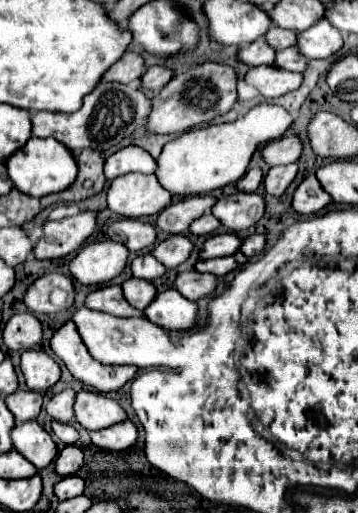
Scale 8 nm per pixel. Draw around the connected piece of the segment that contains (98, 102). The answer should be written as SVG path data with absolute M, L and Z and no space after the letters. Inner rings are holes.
M98 83L94 91L90 91L82 99L82 107L78 113L32 113L30 121L34 137L54 137L72 153L78 153L82 149L106 151L112 145L118 145L124 137L132 135L132 131L146 121L146 113L150 113L150 99L140 89L132 85Z

